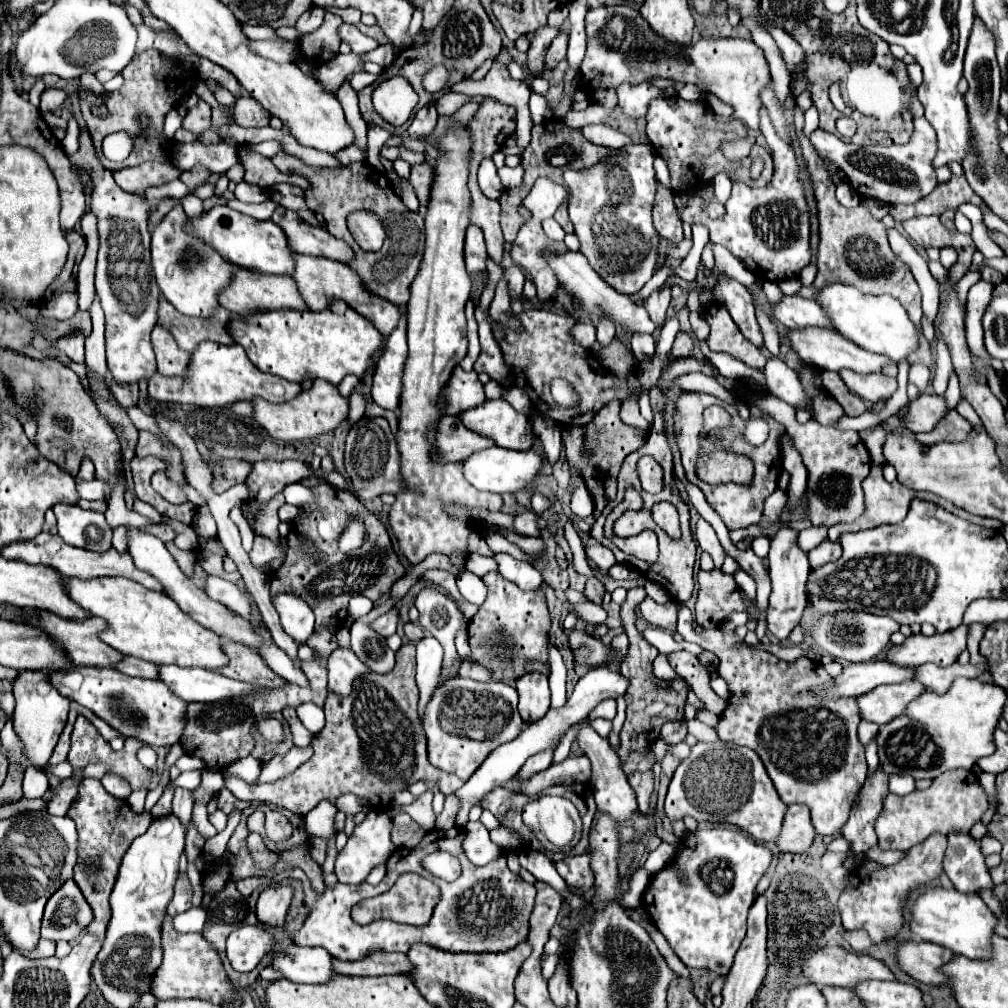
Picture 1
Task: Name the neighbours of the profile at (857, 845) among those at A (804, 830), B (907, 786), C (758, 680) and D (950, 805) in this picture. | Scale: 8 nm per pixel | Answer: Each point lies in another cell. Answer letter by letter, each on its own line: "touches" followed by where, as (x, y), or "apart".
A: apart
B: touches (888, 784)
C: touches (854, 804)
D: touches (877, 817)

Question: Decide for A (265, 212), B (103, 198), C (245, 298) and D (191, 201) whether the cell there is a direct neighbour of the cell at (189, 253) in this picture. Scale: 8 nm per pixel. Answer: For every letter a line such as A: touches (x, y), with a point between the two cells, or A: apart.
A: apart
B: touches (151, 265)
C: touches (225, 286)
D: touches (183, 209)

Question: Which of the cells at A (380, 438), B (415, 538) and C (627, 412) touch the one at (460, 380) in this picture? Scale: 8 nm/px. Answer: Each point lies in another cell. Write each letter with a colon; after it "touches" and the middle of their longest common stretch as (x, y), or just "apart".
A: apart
B: touches (443, 387)
C: apart

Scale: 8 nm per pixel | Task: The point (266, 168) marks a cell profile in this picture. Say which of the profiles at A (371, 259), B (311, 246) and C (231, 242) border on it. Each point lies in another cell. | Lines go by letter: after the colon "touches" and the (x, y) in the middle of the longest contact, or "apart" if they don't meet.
A: touches (291, 173)
B: apart
C: apart

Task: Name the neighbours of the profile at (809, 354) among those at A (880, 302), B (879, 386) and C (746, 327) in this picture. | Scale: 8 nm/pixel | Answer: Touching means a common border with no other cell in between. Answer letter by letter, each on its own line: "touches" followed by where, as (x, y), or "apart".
A: touches (860, 346)
B: touches (860, 372)
C: apart

